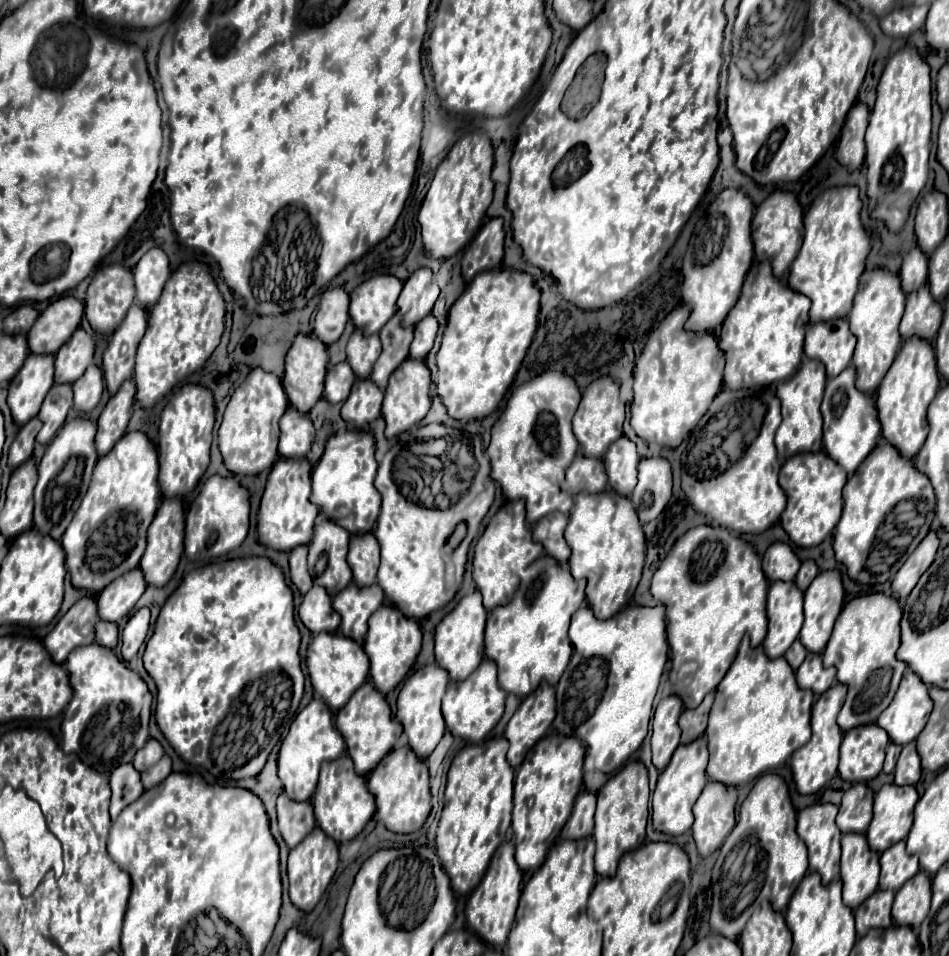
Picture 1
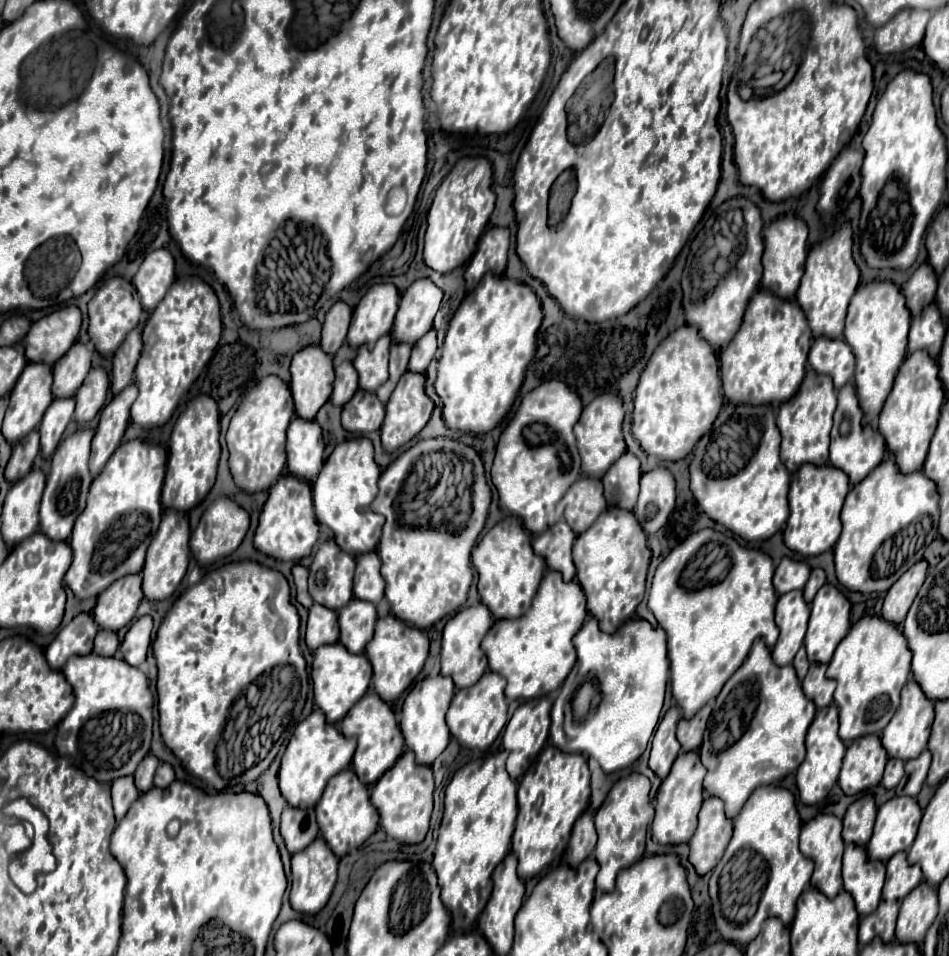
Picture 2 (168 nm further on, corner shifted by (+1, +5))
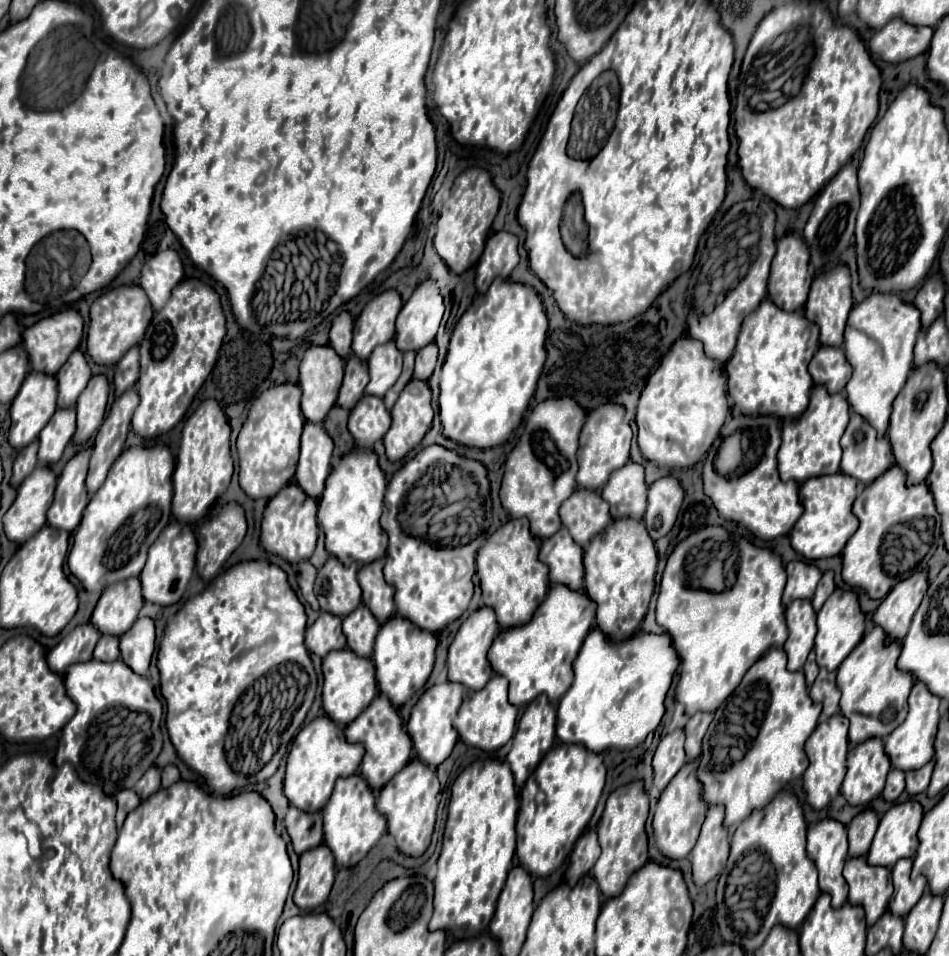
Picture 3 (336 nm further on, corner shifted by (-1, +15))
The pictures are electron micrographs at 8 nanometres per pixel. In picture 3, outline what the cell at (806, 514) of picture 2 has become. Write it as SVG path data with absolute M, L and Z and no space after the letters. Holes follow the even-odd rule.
M844 473L814 477L802 483L800 499L804 505L804 513L790 531L792 549L812 561L840 555L852 533L858 529L858 519L852 513L852 503L856 501L856 497L858 497L858 481Z

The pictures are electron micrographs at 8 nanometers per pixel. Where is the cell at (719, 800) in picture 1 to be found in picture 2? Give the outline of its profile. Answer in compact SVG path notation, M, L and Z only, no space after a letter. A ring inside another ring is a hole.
M708 797L700 809L700 823L690 839L690 861L700 875L712 871L732 835L732 819L726 819L720 799Z

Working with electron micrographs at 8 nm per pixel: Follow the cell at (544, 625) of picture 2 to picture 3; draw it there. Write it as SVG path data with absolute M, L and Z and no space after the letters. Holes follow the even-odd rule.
M552 585L530 623L498 633L488 651L488 661L494 673L510 681L512 705L524 707L538 695L546 695L550 701L560 701L572 685L572 663L586 635L594 629L594 609L596 605L584 591L574 593L566 585Z

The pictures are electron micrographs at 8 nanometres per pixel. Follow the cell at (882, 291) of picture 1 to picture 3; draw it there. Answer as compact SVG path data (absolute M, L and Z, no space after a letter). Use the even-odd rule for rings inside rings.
M870 295L850 311L844 339L846 361L852 367L852 377L846 385L846 399L854 413L864 417L880 437L888 431L892 401L906 385L914 361L914 343L920 331L920 311L898 299L898 295Z

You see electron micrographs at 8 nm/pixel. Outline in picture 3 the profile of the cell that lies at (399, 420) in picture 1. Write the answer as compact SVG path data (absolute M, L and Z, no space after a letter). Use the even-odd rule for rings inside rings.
M410 381L392 409L392 427L384 437L386 457L394 463L406 457L416 445L422 443L432 425L434 409L430 405L432 393L428 383Z

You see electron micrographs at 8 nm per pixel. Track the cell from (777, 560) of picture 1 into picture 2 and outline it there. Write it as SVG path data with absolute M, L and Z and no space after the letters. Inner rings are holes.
M782 557L774 571L774 587L778 595L788 593L792 589L802 589L808 581L810 567L804 561L794 561L790 557Z

